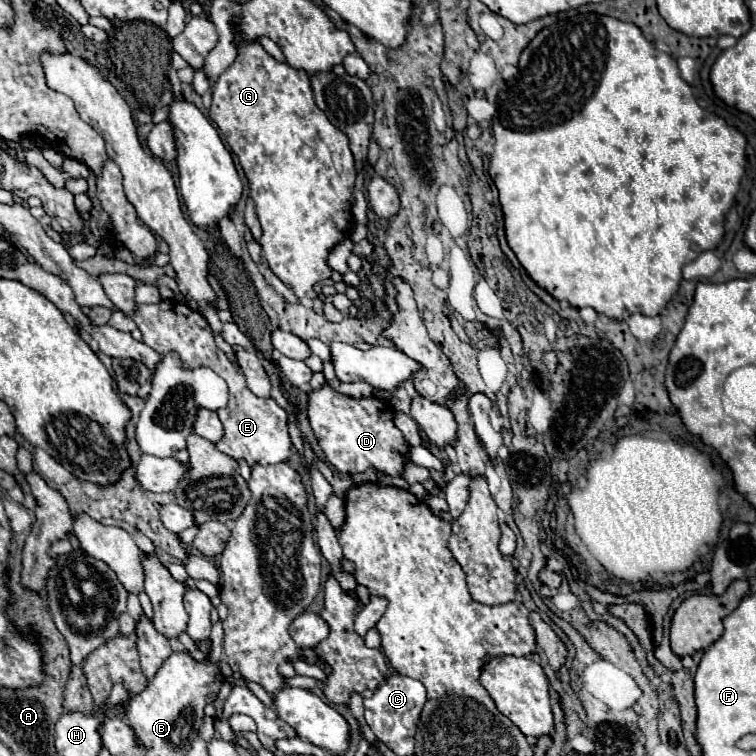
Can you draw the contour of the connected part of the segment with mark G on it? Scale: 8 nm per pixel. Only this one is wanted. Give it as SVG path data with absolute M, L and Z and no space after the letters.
M242 37L242 41L236 43L238 45L238 55L236 55L236 61L218 77L216 85L214 85L214 91L212 91L212 107L210 107L210 119L218 125L222 137L226 139L226 143L230 145L230 149L238 155L240 159L240 165L246 173L246 179L250 183L250 197L254 199L254 205L256 205L256 215L258 215L258 221L262 225L262 239L260 239L260 245L262 245L262 255L266 259L266 263L270 265L270 269L276 273L276 277L280 277L288 287L292 287L294 295L298 299L316 299L316 293L314 293L314 283L322 281L322 279L328 279L332 269L326 265L326 257L330 255L330 251L334 249L334 245L338 245L342 239L346 239L350 235L350 229L352 229L352 213L350 213L350 207L352 207L352 187L354 187L354 181L356 181L356 171L354 171L354 157L348 149L348 137L336 129L328 117L316 107L314 103L314 95L312 95L312 87L310 87L310 75L302 69L294 69L286 63L278 63L274 57L270 57L260 43L256 41L246 41Z

